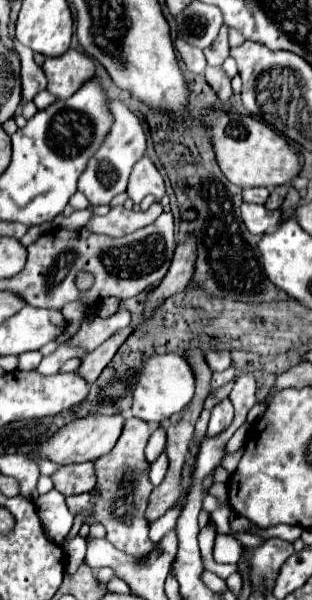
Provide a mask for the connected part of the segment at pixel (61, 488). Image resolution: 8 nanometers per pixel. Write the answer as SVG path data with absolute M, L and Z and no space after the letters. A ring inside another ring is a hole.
M84 462L78 466L60 466L58 472L52 476L52 482L60 494L72 496L92 490L96 484L96 474L92 462Z

